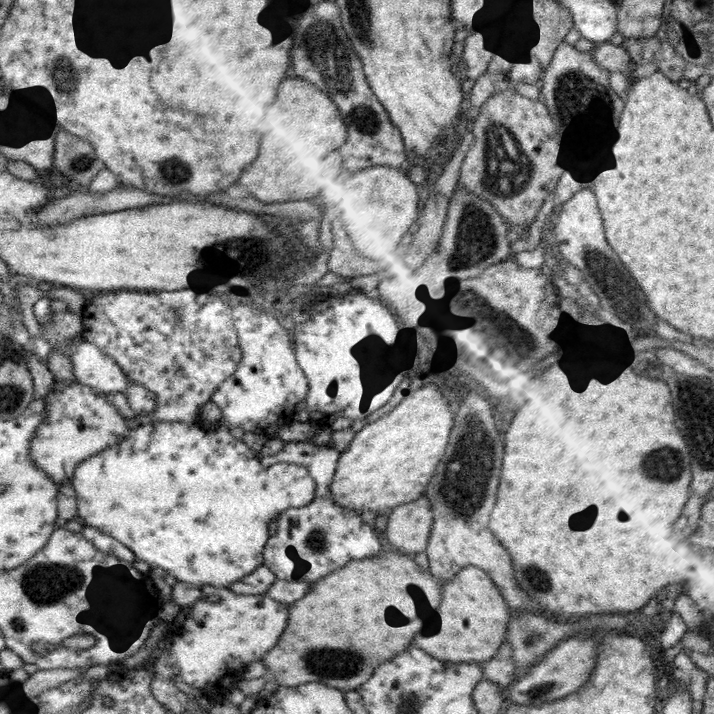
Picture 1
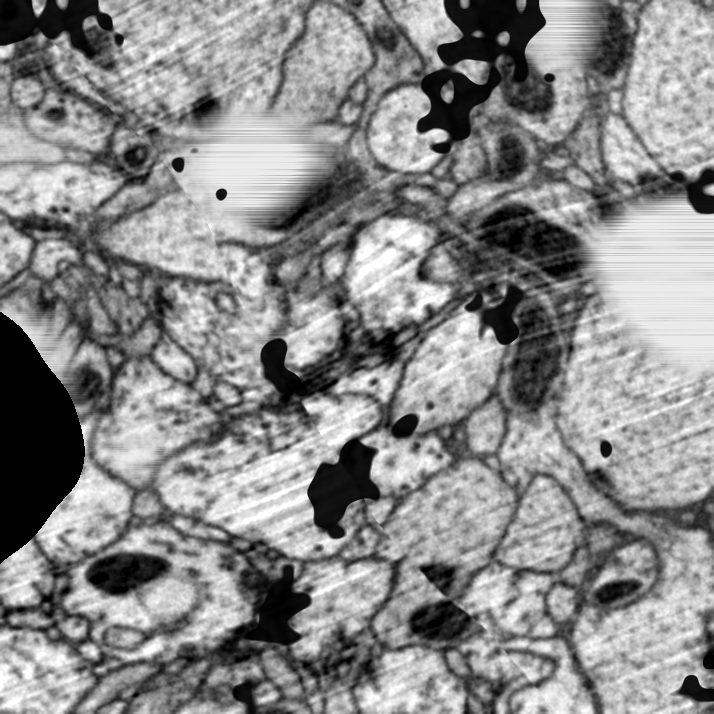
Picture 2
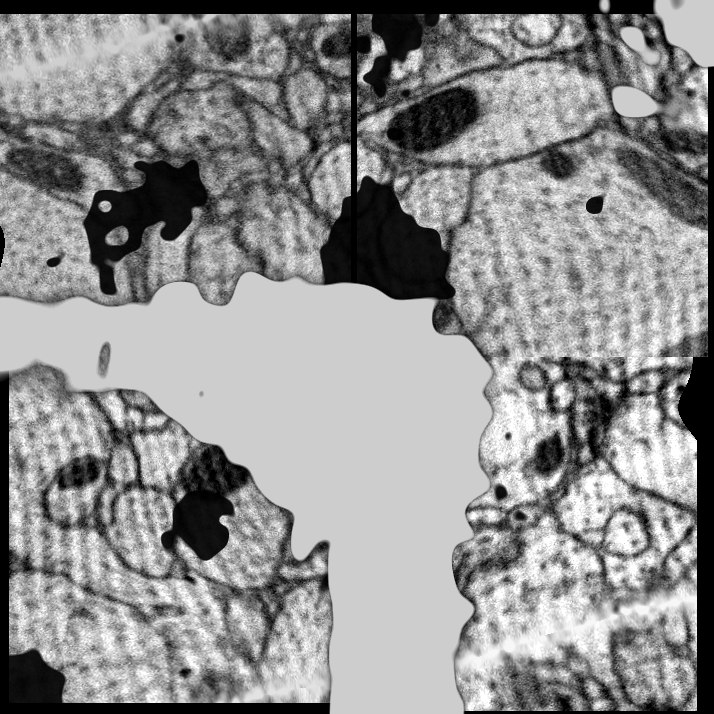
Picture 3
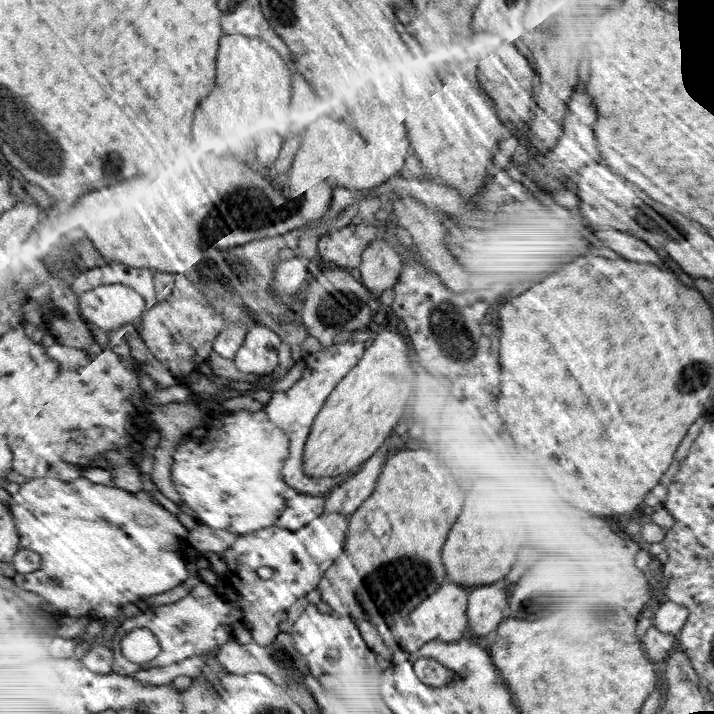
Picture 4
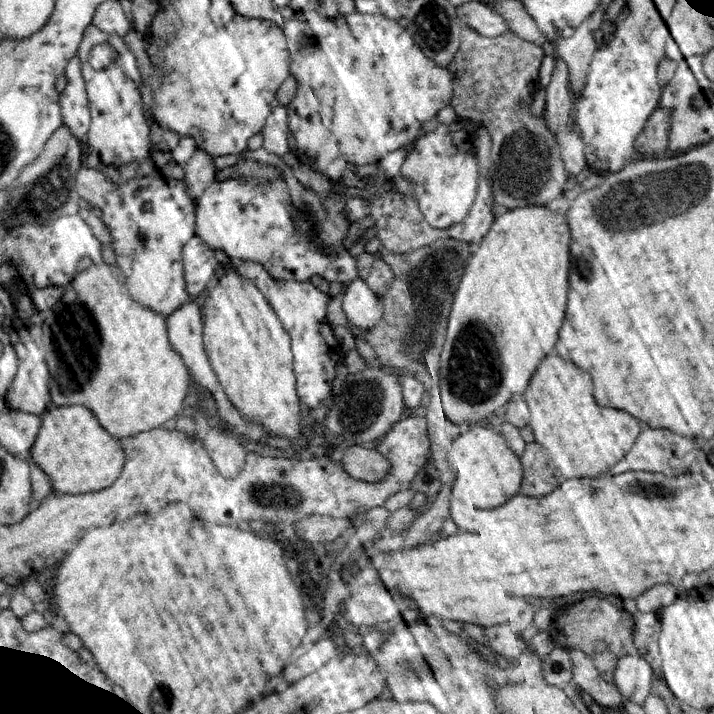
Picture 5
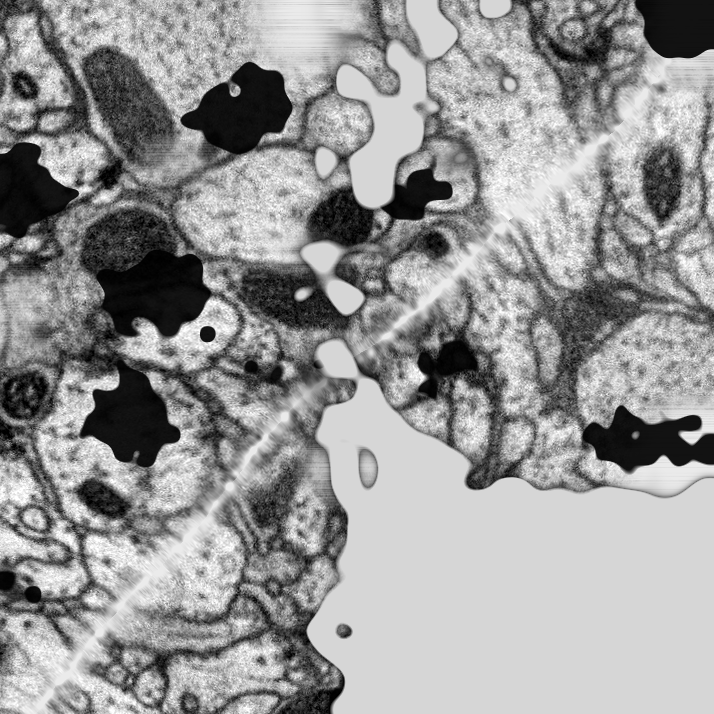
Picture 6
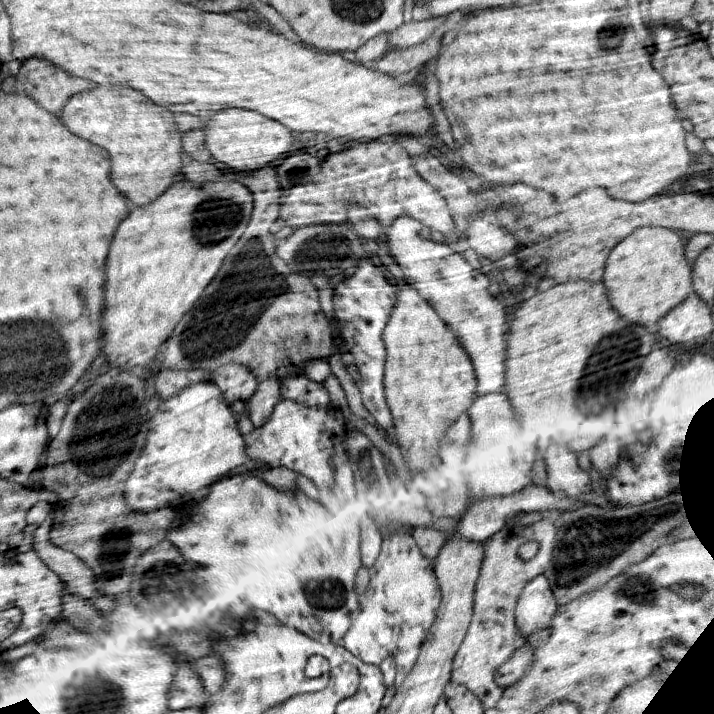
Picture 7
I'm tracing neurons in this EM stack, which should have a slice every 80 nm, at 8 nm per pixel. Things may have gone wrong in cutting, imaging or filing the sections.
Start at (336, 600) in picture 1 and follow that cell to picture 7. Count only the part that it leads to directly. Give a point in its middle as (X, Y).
(570, 375)

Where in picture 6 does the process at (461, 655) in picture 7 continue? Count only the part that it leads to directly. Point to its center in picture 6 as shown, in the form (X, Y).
(263, 666)

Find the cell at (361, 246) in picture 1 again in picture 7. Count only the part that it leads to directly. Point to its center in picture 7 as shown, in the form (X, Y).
(247, 140)

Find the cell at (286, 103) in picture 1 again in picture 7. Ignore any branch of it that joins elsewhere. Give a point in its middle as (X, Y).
(124, 120)

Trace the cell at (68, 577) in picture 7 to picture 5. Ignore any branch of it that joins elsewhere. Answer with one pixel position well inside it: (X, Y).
(480, 18)

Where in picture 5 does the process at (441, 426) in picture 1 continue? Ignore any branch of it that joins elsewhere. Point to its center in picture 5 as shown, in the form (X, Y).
(250, 352)

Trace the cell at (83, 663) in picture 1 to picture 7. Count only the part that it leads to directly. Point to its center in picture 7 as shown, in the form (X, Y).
(401, 603)

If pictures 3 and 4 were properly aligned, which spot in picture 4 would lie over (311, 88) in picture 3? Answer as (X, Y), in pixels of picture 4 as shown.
(374, 265)

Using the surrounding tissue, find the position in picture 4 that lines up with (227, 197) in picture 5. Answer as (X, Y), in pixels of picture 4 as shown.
(223, 508)

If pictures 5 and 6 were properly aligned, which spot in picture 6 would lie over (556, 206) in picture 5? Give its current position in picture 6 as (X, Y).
(160, 197)

